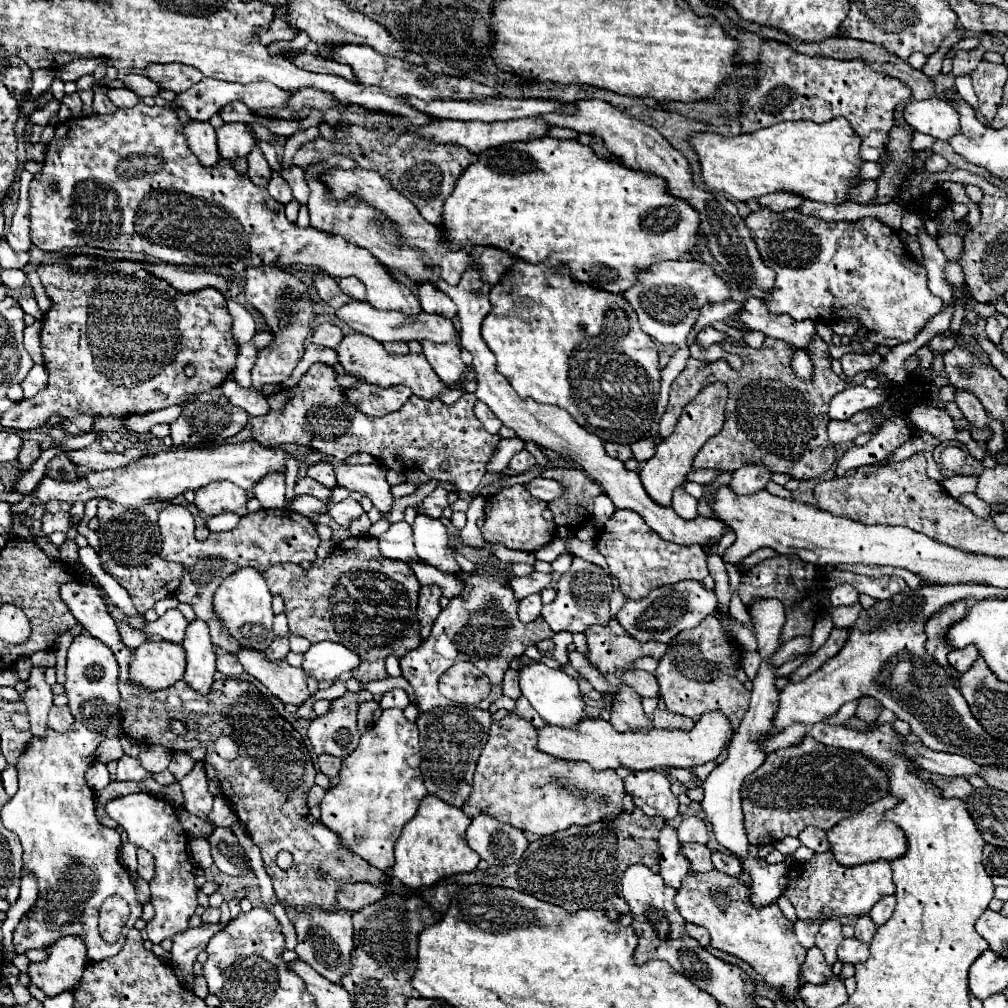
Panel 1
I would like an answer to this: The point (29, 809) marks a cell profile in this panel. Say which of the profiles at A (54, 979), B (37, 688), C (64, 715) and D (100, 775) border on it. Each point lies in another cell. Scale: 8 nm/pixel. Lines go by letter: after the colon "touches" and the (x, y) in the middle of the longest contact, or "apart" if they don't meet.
A: touches (73, 935)
B: touches (40, 737)
C: touches (60, 731)
D: touches (85, 778)

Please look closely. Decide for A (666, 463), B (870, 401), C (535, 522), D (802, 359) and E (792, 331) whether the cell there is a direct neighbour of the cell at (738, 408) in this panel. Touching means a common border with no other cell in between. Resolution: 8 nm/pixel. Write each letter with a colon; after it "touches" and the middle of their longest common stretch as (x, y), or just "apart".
A: touches (723, 422)
B: touches (831, 400)
C: apart
D: touches (795, 372)
E: touches (782, 340)

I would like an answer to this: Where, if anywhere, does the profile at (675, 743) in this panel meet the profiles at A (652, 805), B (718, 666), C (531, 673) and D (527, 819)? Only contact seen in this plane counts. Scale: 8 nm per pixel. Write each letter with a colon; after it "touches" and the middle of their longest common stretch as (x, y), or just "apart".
A: touches (647, 769)
B: touches (720, 712)
C: touches (564, 726)
D: touches (568, 759)

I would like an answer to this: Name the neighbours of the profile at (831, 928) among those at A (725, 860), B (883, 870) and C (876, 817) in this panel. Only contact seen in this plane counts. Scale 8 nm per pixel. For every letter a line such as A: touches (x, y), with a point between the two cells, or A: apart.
A: apart
B: touches (830, 918)
C: apart

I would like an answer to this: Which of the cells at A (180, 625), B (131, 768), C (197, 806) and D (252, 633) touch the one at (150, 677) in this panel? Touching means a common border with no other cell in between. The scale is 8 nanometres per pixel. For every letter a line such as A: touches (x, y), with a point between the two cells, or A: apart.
A: touches (171, 641)
B: apart
C: apart
D: apart

